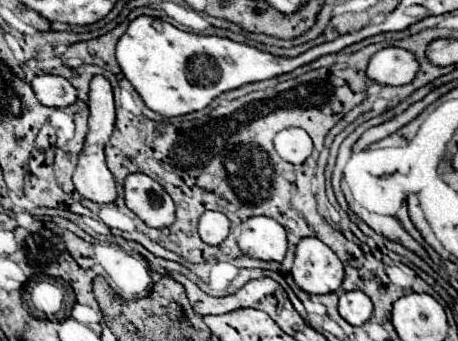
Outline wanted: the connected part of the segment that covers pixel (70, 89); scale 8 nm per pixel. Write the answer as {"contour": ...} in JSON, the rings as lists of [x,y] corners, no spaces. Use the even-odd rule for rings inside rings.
{"contour":[[[38,74],[32,80],[32,90],[38,102],[50,108],[64,108],[76,102],[76,88],[62,76]]]}

